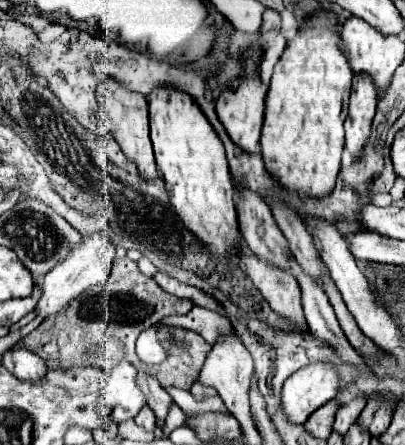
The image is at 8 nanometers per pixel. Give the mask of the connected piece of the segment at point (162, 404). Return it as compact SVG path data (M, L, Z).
M138 374L138 384L142 384L142 392L148 394L148 406L152 408L152 412L158 420L158 428L164 428L172 398L166 394L166 390L154 378L150 378L146 374Z

